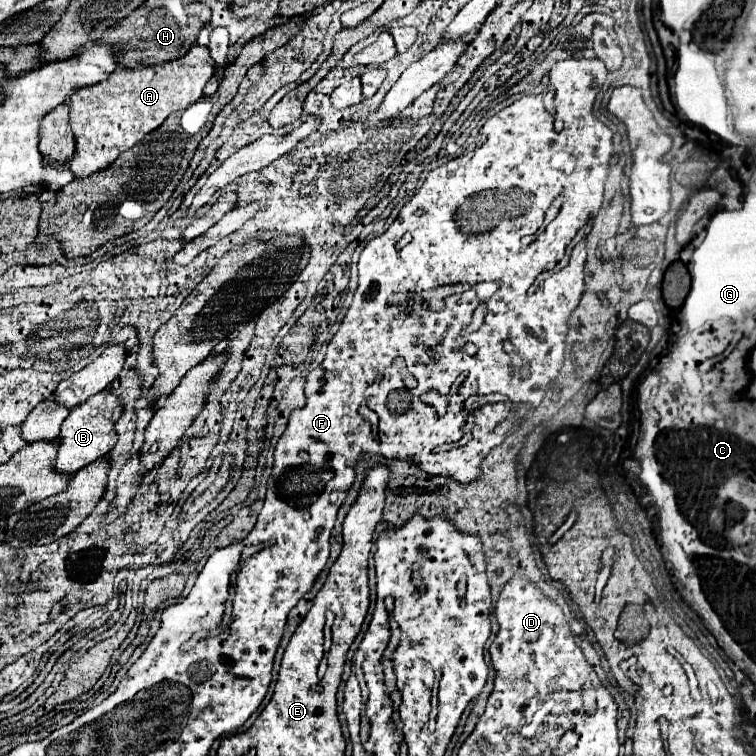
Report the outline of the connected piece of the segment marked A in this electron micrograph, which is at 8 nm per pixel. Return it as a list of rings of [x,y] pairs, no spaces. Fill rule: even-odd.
[[[195,43],[181,59],[163,61],[159,65],[139,65],[135,69],[117,67],[107,81],[75,89],[69,97],[69,125],[75,135],[75,153],[71,161],[67,161],[67,169],[75,173],[75,179],[105,169],[119,153],[131,149],[149,131],[157,129],[167,115],[195,103],[213,73],[215,61],[211,61],[209,49]]]

